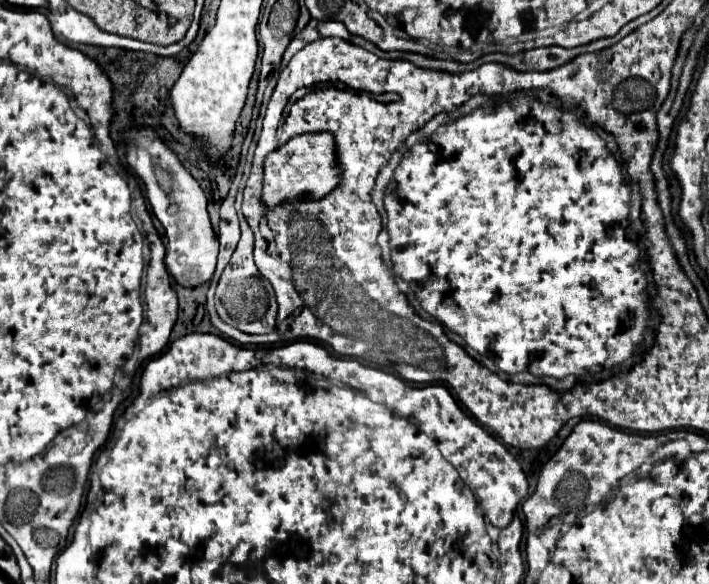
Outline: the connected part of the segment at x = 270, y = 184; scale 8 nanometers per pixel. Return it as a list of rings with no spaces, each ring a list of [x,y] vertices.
[[[312,133],[292,137],[288,145],[282,145],[274,153],[270,153],[264,161],[264,189],[262,201],[266,205],[278,205],[282,201],[292,201],[300,195],[324,197],[338,185],[338,169],[334,159],[334,145],[330,133]]]

